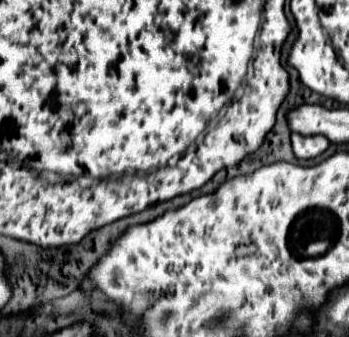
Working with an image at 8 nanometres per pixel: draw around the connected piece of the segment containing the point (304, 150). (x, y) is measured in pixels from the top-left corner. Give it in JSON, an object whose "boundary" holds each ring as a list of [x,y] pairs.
{"boundary":[[[293,133],[291,141],[293,141],[293,153],[295,153],[297,159],[313,159],[313,157],[321,155],[329,147],[327,137],[323,137],[323,135],[303,137],[299,133]]]}

